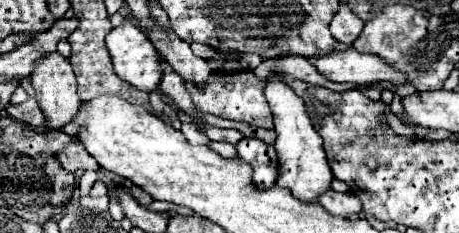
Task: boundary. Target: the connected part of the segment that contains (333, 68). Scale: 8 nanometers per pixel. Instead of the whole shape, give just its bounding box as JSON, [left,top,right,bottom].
[309,47,409,85]

